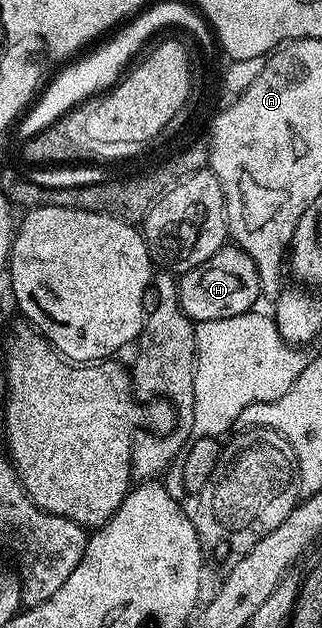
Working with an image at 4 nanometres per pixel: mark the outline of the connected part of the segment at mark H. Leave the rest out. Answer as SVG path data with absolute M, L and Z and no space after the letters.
M226 244L210 260L198 264L179 277L177 283L182 310L193 323L206 320L226 320L230 316L247 314L262 295L260 273L248 253L235 244Z

